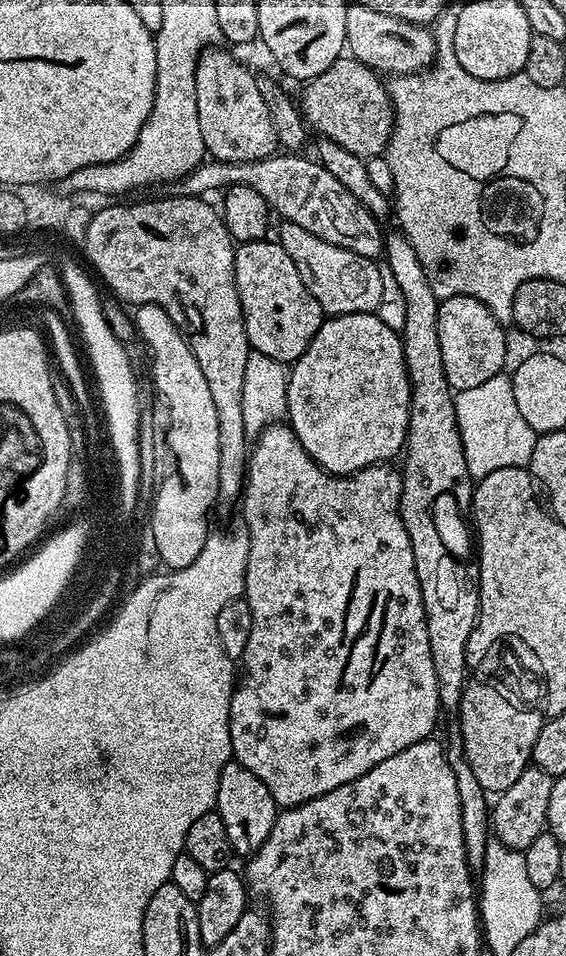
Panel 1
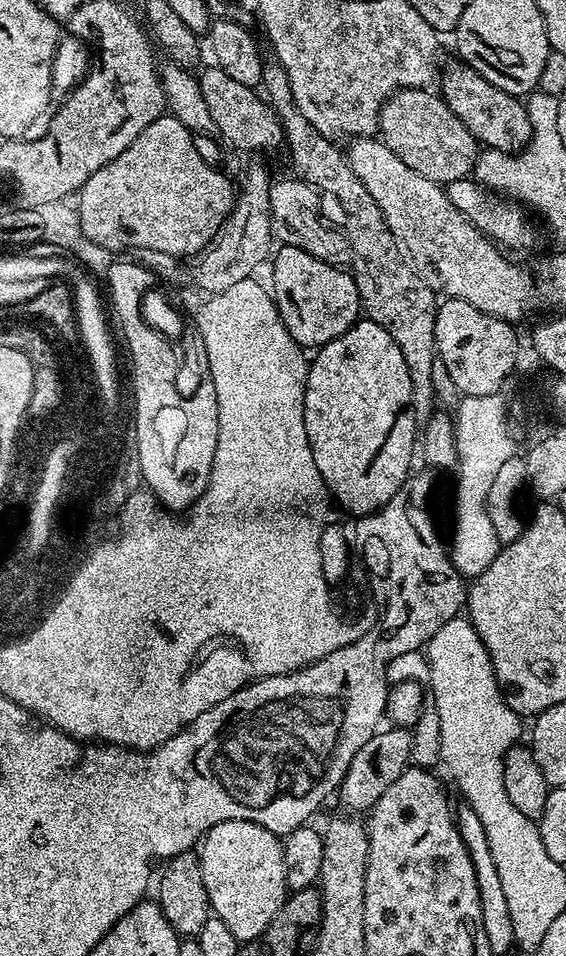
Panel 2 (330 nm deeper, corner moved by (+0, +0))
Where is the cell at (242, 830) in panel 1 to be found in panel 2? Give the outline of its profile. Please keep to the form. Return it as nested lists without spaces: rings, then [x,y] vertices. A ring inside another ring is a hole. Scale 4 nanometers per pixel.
[[[227,820],[204,833],[198,855],[202,880],[206,882],[206,894],[215,916],[226,922],[236,940],[258,939],[286,899],[288,883],[281,837],[249,820]]]

